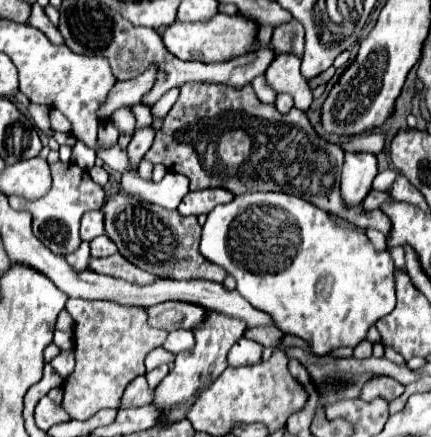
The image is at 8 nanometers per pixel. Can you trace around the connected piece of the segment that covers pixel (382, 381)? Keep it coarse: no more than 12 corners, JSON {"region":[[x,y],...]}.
{"region":[[388,376],[372,378],[362,400],[372,402],[384,398],[386,402],[398,398],[404,386]]}

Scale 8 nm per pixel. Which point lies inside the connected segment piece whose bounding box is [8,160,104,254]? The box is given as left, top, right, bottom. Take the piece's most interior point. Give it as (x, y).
(56, 217)

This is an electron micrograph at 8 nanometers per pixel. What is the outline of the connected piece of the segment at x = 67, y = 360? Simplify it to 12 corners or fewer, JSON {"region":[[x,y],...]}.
{"region":[[60,352],[50,364],[62,378],[74,368],[74,352]]}

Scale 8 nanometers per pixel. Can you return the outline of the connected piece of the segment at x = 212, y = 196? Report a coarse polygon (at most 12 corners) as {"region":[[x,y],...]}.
{"region":[[222,188],[188,192],[180,216],[200,216],[234,196]]}

